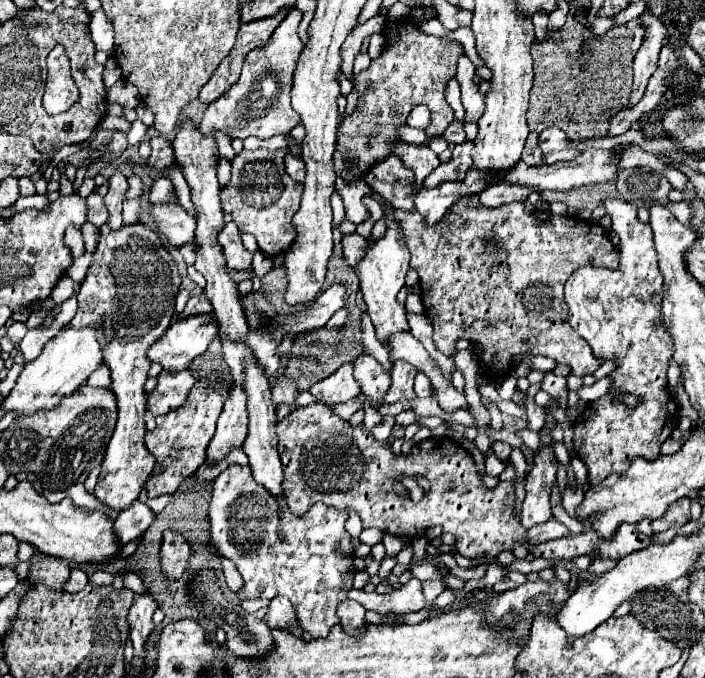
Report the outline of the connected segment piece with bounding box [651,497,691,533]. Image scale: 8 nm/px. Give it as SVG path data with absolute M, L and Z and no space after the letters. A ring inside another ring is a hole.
M683 497L681 501L677 501L677 505L669 507L669 513L665 513L665 517L653 521L653 533L661 533L667 531L669 527L681 527L689 521L689 497Z

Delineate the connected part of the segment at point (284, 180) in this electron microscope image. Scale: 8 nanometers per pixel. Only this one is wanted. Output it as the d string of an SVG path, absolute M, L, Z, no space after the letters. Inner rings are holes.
M241 151L231 163L231 181L221 191L221 205L225 213L231 213L241 233L251 233L257 239L259 249L267 257L285 253L293 243L293 215L299 209L303 185L293 181L283 169L285 151L275 151L277 161L251 163L251 151Z

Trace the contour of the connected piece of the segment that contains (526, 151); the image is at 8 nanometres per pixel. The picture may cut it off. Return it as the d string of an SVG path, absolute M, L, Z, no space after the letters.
M535 131L529 133L525 147L522 152L522 160L528 165L542 165L542 152L536 149L538 146L539 134Z

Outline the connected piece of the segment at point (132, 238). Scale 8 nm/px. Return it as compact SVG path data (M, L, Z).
M107 225L101 227L99 245L95 249L95 261L87 271L85 281L77 293L79 309L71 319L71 327L83 329L95 325L103 315L113 315L115 337L105 345L105 363L111 369L113 393L117 397L117 425L107 445L101 475L95 487L95 497L121 513L139 497L143 485L153 473L153 455L145 449L145 381L149 361L145 361L145 349L165 333L169 321L173 321L175 297L179 293L179 273L171 255L161 245L159 233L145 225L125 225L119 231L111 231Z

